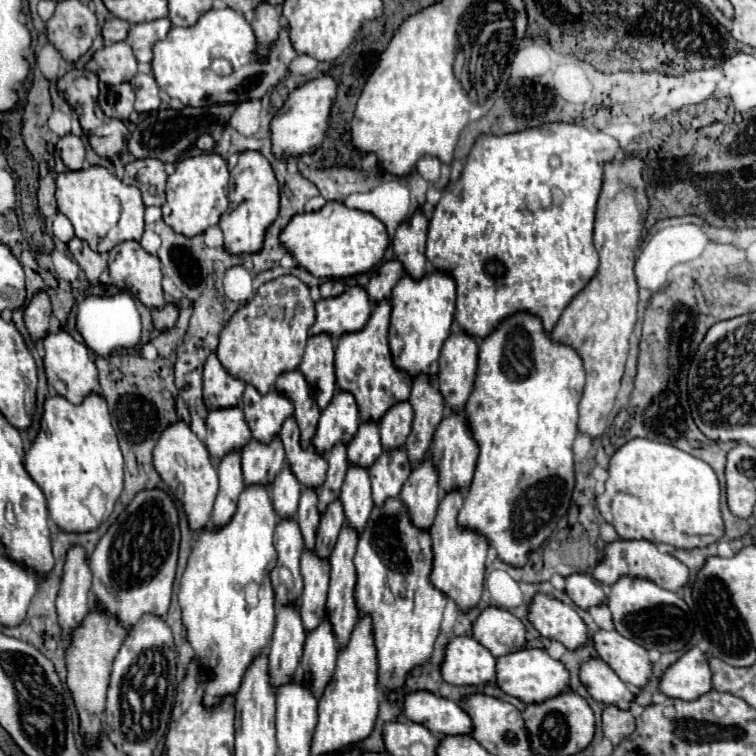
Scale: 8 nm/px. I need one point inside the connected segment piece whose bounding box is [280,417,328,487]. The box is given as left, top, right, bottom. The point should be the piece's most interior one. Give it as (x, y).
(310, 466)

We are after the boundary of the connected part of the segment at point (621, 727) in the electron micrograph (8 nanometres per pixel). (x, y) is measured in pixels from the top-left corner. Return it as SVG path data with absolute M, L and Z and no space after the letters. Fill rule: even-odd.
M606 705L602 711L602 731L612 741L612 745L618 745L634 731L634 715L614 705Z

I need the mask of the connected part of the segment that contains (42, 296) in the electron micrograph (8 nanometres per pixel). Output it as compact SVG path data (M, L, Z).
M36 291L28 305L24 307L24 323L28 327L28 333L36 341L38 337L44 337L48 333L48 315L50 315L50 297L46 291Z

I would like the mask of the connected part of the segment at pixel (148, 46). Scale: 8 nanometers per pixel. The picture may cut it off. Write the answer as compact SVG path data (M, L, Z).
M168 19L136 23L136 25L130 27L126 43L132 47L132 51L136 53L136 59L140 63L150 63L152 61L152 45L156 41L164 39L168 29L170 29L170 21Z

